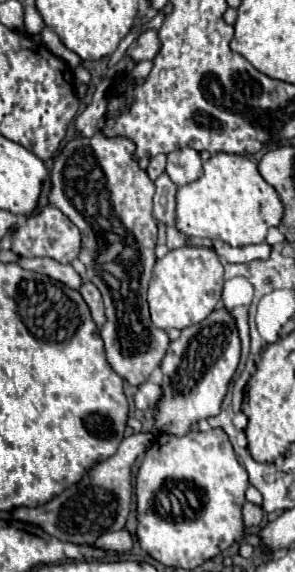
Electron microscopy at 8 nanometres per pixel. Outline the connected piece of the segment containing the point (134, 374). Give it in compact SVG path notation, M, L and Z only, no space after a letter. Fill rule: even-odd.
M102 127L92 137L76 135L60 149L60 153L54 157L50 181L52 187L48 193L48 201L50 205L58 207L80 229L82 251L78 259L88 269L88 281L92 281L100 289L104 299L106 323L102 325L100 335L106 345L108 363L120 377L124 377L126 383L140 387L152 375L152 371L160 367L160 361L164 359L170 345L166 331L154 327L154 323L150 321L146 301L148 281L152 277L152 267L156 263L156 239L158 239L158 223L152 217L154 183L134 159L134 141L122 135L106 137L102 133Z

